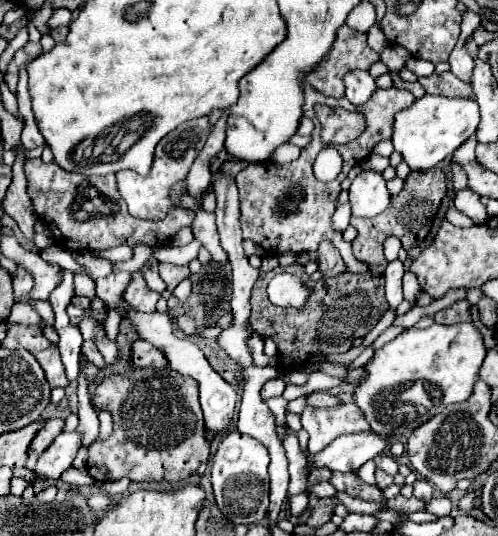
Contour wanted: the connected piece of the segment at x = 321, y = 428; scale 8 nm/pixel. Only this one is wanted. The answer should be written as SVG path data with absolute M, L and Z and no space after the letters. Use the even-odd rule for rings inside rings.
M342 404L326 410L306 406L302 412L302 426L310 434L308 456L322 452L332 442L332 436L354 434L370 428L364 412L356 404Z

